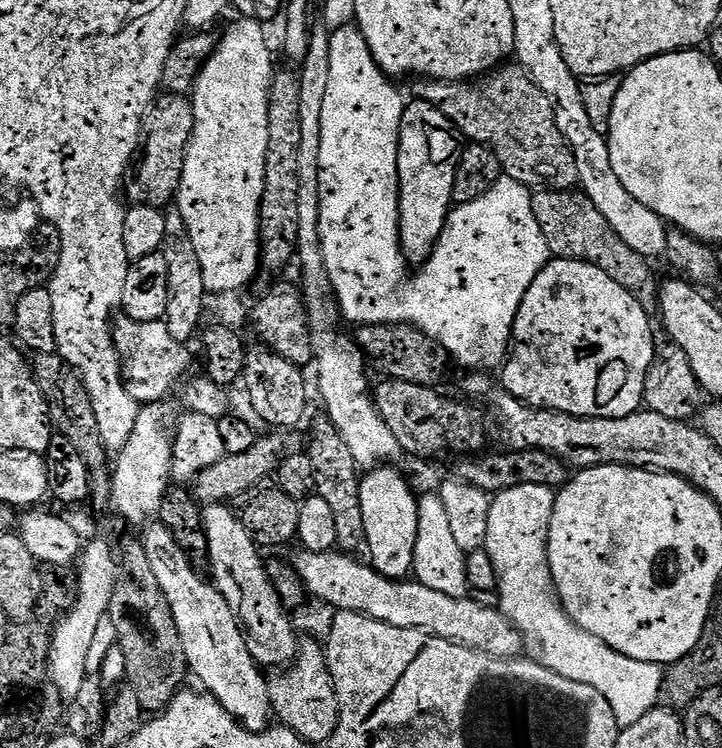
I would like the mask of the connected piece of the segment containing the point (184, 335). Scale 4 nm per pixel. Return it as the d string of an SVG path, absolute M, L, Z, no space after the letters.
M175 206L163 209L163 213L166 218L166 238L162 251L168 267L168 297L163 321L174 339L179 344L187 345L188 339L196 331L196 335L201 331L200 319L204 316L204 299L209 293L206 290L206 282L202 282L202 262L198 262L196 241L189 233L187 219Z

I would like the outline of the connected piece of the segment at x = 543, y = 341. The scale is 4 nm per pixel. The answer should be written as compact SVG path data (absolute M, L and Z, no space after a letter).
M552 258L548 264L530 282L530 290L526 290L526 298L522 298L522 306L518 306L516 321L512 327L510 351L502 365L504 372L503 391L515 400L521 400L532 408L549 408L552 412L565 412L571 416L593 416L594 418L626 418L630 414L641 411L644 404L644 387L646 374L658 355L658 340L652 337L652 324L648 321L649 309L643 308L636 301L634 294L626 291L621 284L614 282L610 274L606 274L598 266L588 263L587 260L574 260L571 258Z

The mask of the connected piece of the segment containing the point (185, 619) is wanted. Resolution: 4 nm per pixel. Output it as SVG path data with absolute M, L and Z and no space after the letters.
M149 523L142 535L146 558L150 558L150 570L154 570L158 586L162 586L166 602L170 602L174 626L178 626L178 638L182 638L182 650L186 654L189 673L193 677L196 675L200 679L199 687L207 695L215 697L245 728L263 730L269 727L273 710L268 681L261 665L250 654L248 637L244 635L230 602L226 602L215 583L207 579L204 581L196 573L197 565L182 550L182 546L178 546L174 534L170 534L164 524Z

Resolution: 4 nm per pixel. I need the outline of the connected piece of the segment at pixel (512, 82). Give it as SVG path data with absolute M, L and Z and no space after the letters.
M505 63L471 80L420 78L413 84L416 85L411 95L415 99L442 110L461 137L494 150L501 169L519 184L551 186L561 190L577 187L580 179L578 166L574 162L572 147L566 142L562 130L558 130L556 107L519 63Z

